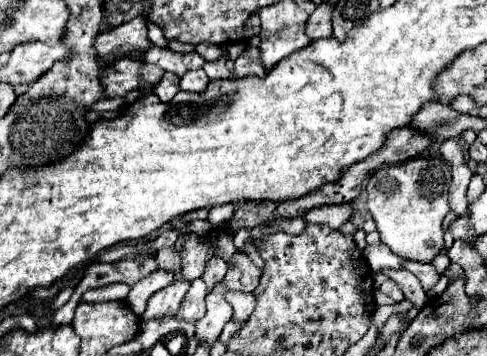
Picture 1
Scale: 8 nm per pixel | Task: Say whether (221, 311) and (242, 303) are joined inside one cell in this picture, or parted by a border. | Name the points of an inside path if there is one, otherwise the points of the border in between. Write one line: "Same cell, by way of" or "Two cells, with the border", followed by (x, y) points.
Two cells, with the border (228, 292), (227, 299), (234, 310), (232, 320)

